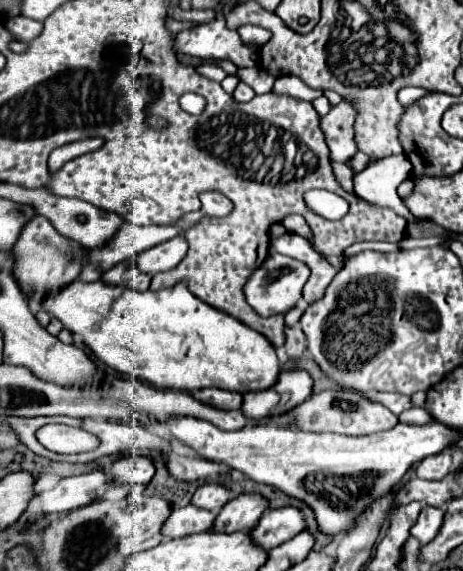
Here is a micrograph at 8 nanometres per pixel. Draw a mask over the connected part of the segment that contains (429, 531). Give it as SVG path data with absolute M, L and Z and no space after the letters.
M425 505L419 513L419 519L417 523L411 527L411 535L415 539L419 539L421 543L429 543L437 533L439 533L439 527L443 523L443 509L439 507L429 507Z

